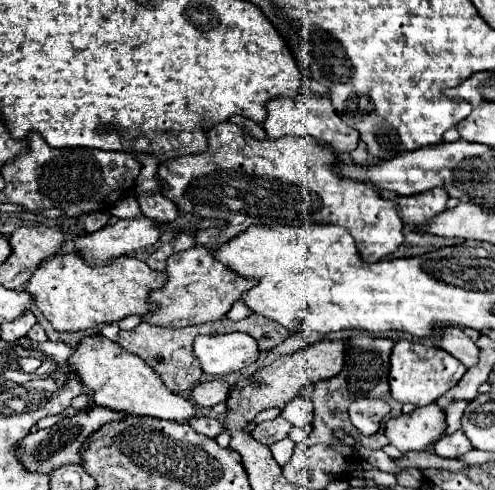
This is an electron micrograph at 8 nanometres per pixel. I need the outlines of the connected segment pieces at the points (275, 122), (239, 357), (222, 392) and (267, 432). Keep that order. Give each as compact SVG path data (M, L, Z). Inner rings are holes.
M300 94L294 100L292 98L274 98L266 106L268 106L268 118L262 124L262 128L266 130L268 138L272 138L272 140L278 140L282 136L302 136L302 138L310 138L320 144L328 144L340 156L350 154L358 146L358 130L344 124L338 118L330 98L322 98L316 94L312 94L312 96Z
M222 334L222 336L198 336L194 340L194 352L206 374L224 376L246 368L256 362L260 350L248 334Z
M206 380L206 382L200 382L198 386L194 386L192 390L194 392L190 392L190 396L194 398L196 406L210 408L210 406L226 400L230 384L224 380Z
M278 416L278 418L274 418L274 420L266 420L266 422L262 422L262 424L256 424L250 434L252 434L252 438L256 438L258 442L262 442L262 444L266 444L266 446L272 446L274 442L286 438L288 432L290 432L290 428L292 428L292 424L286 422L282 416Z

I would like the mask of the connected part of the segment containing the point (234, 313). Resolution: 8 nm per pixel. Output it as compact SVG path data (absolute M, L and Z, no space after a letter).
M238 300L234 306L232 306L232 310L226 314L230 320L242 320L242 318L246 318L250 314L250 308L242 302L242 300Z

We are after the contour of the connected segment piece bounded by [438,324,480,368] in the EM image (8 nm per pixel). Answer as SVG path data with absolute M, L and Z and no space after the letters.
M446 324L446 328L442 328L442 336L438 338L438 346L456 356L466 368L478 362L478 346L458 326Z

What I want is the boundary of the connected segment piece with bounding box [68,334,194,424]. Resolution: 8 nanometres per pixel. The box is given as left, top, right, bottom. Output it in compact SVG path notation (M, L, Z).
M96 334L86 336L78 342L74 354L68 358L68 366L78 374L80 382L94 392L96 406L108 406L112 410L122 410L138 416L152 416L172 422L188 422L194 416L194 404L174 392L170 392L162 380L158 380L156 372L142 362L142 358L126 352L116 342Z

